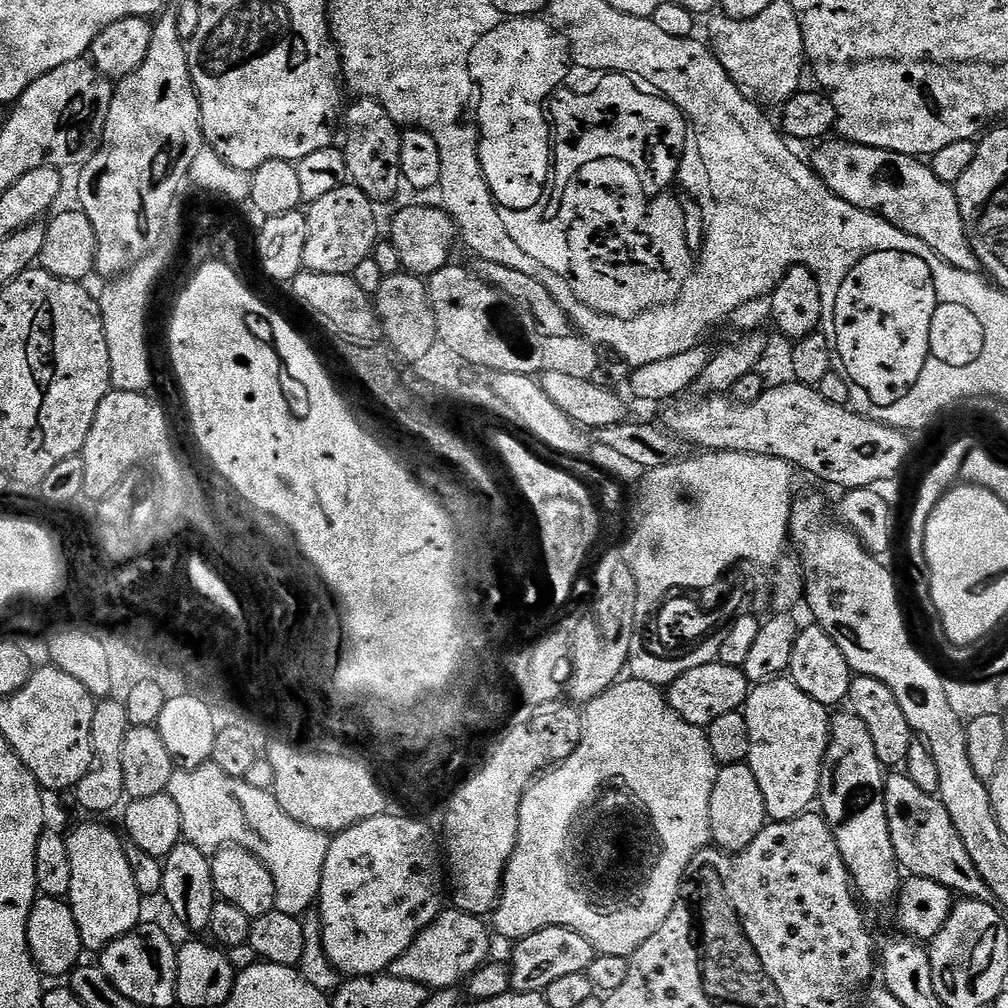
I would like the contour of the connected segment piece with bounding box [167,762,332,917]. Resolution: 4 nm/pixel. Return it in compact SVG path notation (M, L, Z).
M209 762L197 768L181 767L173 771L167 794L170 798L174 798L174 802L178 805L178 814L182 814L183 839L187 843L198 846L198 850L209 854L215 854L221 848L233 846L244 848L264 863L266 870L270 870L274 878L275 911L303 917L319 901L322 870L326 866L326 854L332 845L330 836L290 818L275 800L272 792L257 790L256 787L247 784L243 778L226 774L226 770L221 770L217 764Z

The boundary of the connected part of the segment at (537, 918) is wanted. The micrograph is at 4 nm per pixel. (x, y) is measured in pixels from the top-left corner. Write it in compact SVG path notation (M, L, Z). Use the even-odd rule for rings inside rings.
M631 678L621 679L607 688L600 696L583 705L584 729L582 738L570 754L555 768L543 773L533 780L522 798L522 806L518 814L518 842L514 854L504 872L504 886L500 890L500 902L490 920L494 925L497 937L505 936L509 942L515 942L550 926L573 928L582 938L594 946L598 954L618 954L631 958L634 950L670 918L670 910L674 910L674 902L678 898L680 883L684 881L686 866L704 848L709 847L712 839L710 830L710 794L714 794L714 782L718 778L721 765L716 763L714 750L710 750L708 733L696 724L686 722L668 705L668 697L657 685Z

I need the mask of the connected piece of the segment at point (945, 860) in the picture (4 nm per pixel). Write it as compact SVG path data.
M905 774L889 775L884 781L884 801L894 854L905 873L930 878L930 882L938 882L970 900L993 899L990 886L982 882L978 866L966 854L966 846L962 846L962 838L958 838L958 830L954 830L954 822L950 822L950 814L939 795L923 791Z

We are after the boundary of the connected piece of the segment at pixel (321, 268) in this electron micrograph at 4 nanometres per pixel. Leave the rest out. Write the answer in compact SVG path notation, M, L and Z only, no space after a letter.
M351 182L307 205L304 268L318 274L346 276L355 270L358 262L369 259L376 244L376 208L374 201Z

